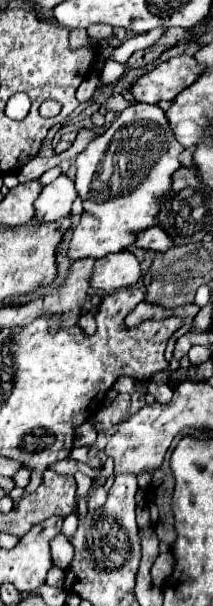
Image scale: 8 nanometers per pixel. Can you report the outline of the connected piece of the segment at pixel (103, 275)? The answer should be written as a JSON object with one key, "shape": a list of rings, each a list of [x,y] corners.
{"shape":[[[119,251],[95,261],[93,273],[89,277],[91,289],[97,293],[111,293],[121,287],[131,287],[141,277],[141,265],[137,257],[129,251]]]}

